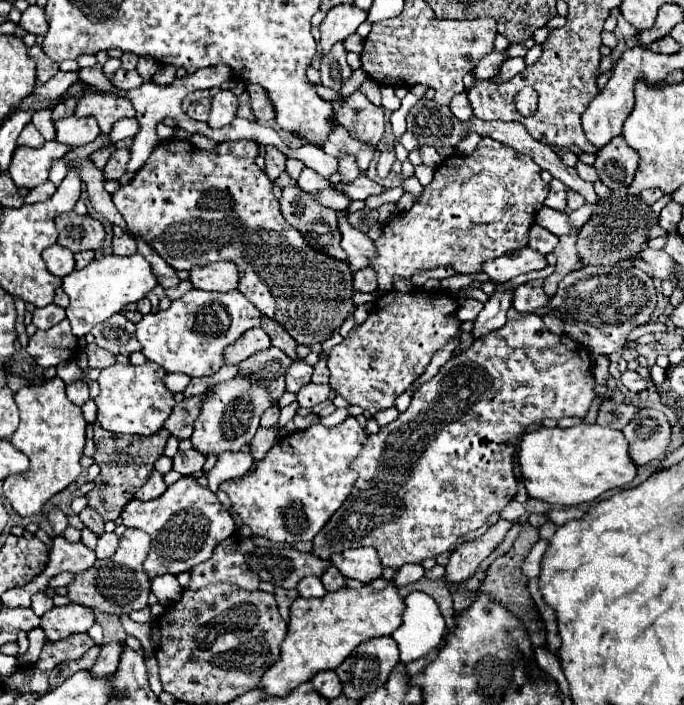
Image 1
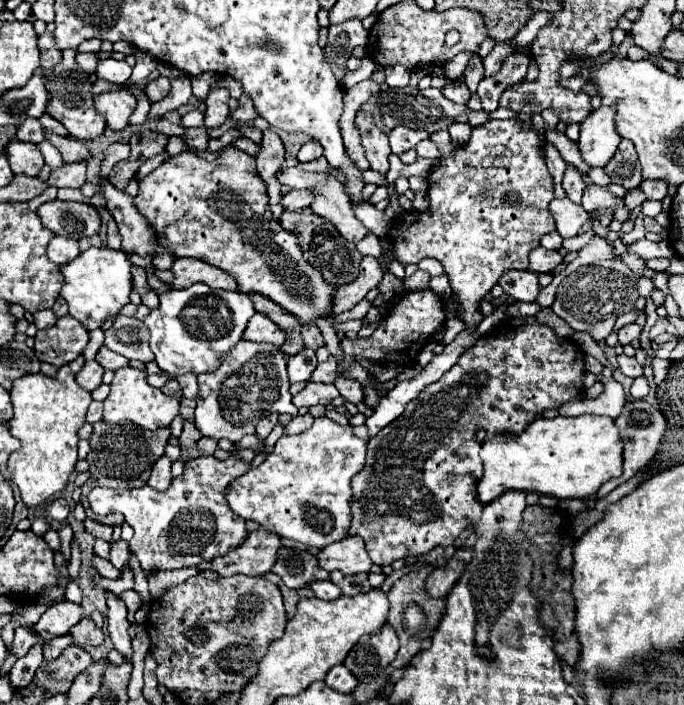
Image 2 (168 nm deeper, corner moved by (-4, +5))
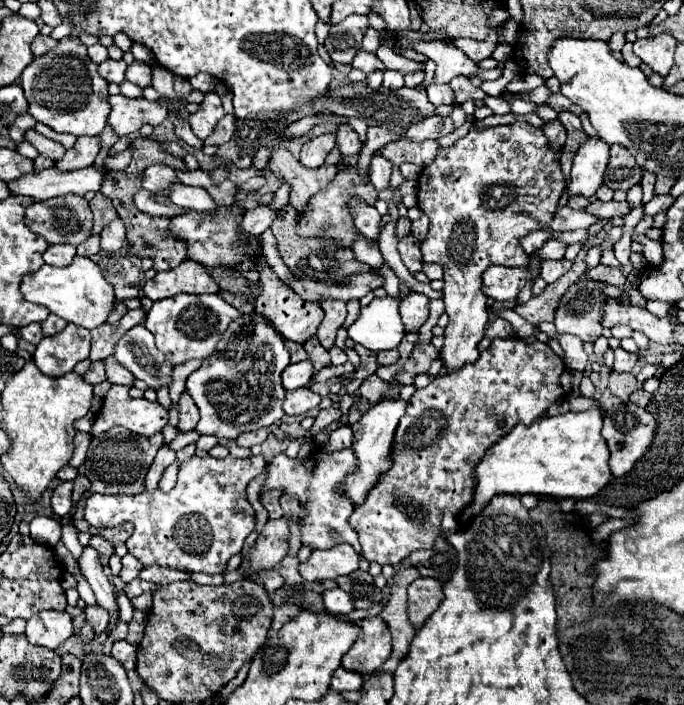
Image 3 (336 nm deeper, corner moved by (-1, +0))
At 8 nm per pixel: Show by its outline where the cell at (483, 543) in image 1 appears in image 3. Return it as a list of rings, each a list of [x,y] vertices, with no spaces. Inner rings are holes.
[[[418,578],[408,586],[408,618],[412,618],[412,626],[422,626],[428,616],[442,602],[442,582],[436,578]]]

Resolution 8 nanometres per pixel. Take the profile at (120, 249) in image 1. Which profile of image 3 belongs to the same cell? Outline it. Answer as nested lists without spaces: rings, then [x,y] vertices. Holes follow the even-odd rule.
[[[114,218],[102,232],[100,232],[100,246],[102,250],[108,250],[108,252],[118,252],[124,244],[124,224],[120,218]]]

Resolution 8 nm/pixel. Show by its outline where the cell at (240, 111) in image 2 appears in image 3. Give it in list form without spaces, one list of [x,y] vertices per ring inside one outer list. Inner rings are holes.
[[[226,114],[218,122],[218,126],[214,128],[214,132],[204,140],[204,144],[206,146],[222,146],[222,144],[226,144],[232,138],[234,130],[236,130],[236,118],[232,114]]]

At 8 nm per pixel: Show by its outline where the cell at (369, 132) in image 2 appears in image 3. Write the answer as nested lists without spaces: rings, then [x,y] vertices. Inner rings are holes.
[[[378,154],[372,156],[370,162],[370,180],[374,188],[380,192],[390,186],[390,176],[392,176],[392,164],[386,158],[380,158]]]

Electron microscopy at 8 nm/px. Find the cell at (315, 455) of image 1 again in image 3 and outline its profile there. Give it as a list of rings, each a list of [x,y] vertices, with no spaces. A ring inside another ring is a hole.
[[[314,448],[314,452],[302,462],[298,462],[296,458],[292,460],[286,454],[278,454],[268,464],[268,478],[264,482],[262,492],[282,488],[288,494],[296,494],[300,502],[306,504],[308,514],[300,526],[304,544],[310,544],[312,548],[330,548],[330,546],[346,542],[354,546],[354,550],[360,554],[362,548],[358,542],[358,532],[348,522],[354,506],[346,496],[338,492],[340,482],[354,470],[356,470],[356,456],[350,448],[332,452],[332,454],[322,454],[322,448]]]

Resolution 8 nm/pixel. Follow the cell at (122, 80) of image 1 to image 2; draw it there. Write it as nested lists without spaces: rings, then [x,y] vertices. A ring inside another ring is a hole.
[[[103,59],[103,61],[99,61],[95,75],[99,79],[105,79],[105,81],[111,81],[111,83],[117,83],[117,85],[123,85],[129,79],[129,75],[131,75],[131,67],[125,61]]]

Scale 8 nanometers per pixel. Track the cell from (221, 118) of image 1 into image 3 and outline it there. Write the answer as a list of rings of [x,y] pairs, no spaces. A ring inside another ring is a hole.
[[[208,92],[204,96],[204,102],[198,106],[198,110],[194,114],[190,114],[190,126],[194,130],[194,134],[204,140],[212,134],[214,126],[218,124],[218,120],[224,116],[224,108],[220,102],[220,96],[216,92]]]

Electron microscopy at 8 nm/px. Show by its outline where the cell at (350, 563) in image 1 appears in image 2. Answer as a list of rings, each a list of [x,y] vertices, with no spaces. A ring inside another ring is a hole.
[[[345,537],[343,541],[331,543],[319,551],[317,559],[319,559],[319,567],[327,571],[339,569],[345,575],[369,573],[373,567],[361,537]]]

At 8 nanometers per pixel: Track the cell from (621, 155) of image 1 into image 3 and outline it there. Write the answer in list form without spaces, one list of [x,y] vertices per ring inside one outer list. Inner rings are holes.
[[[618,144],[610,146],[610,160],[604,174],[604,184],[610,190],[630,190],[642,180],[642,170],[636,164],[634,156]]]

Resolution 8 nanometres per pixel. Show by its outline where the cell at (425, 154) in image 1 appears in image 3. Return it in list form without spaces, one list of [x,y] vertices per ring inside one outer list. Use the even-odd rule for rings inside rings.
[[[400,138],[396,142],[390,142],[376,150],[376,154],[390,160],[394,166],[400,166],[404,162],[412,162],[416,166],[430,166],[434,162],[438,150],[436,140],[424,140],[424,142],[406,142],[406,138]]]

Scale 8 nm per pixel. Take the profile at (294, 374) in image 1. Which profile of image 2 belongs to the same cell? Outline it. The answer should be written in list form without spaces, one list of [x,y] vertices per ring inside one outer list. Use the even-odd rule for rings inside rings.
[[[303,349],[301,353],[289,357],[287,361],[287,373],[289,373],[289,381],[291,383],[305,383],[311,379],[311,373],[317,367],[317,357],[313,349]]]

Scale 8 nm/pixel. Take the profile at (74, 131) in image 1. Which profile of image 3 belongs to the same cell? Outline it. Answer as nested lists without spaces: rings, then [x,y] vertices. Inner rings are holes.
[[[64,38],[44,56],[22,72],[20,86],[28,98],[28,112],[42,124],[56,132],[68,132],[74,136],[98,136],[110,114],[108,82],[100,78],[98,64],[88,58],[86,46],[80,38]]]

